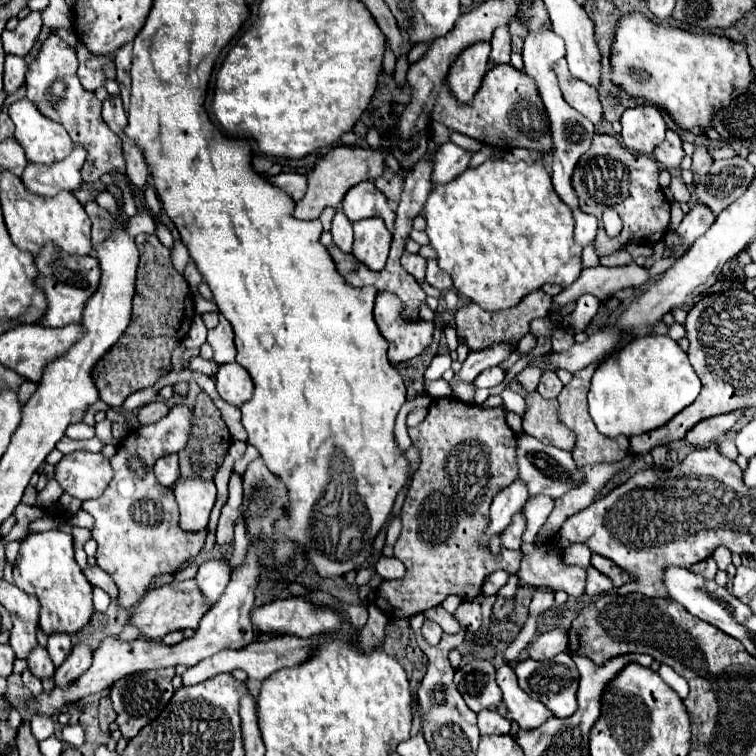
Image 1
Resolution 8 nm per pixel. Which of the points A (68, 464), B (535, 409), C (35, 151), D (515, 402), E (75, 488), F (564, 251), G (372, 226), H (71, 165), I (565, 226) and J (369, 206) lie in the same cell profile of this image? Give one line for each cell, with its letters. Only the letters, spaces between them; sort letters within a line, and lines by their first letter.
A E
B
C
D
F I
G
H
J

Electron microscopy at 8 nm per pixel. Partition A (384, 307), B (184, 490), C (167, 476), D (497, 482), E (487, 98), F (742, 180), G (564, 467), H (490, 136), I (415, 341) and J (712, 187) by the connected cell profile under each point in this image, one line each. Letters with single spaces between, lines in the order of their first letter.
A I
B
C
D
E H
F J
G

